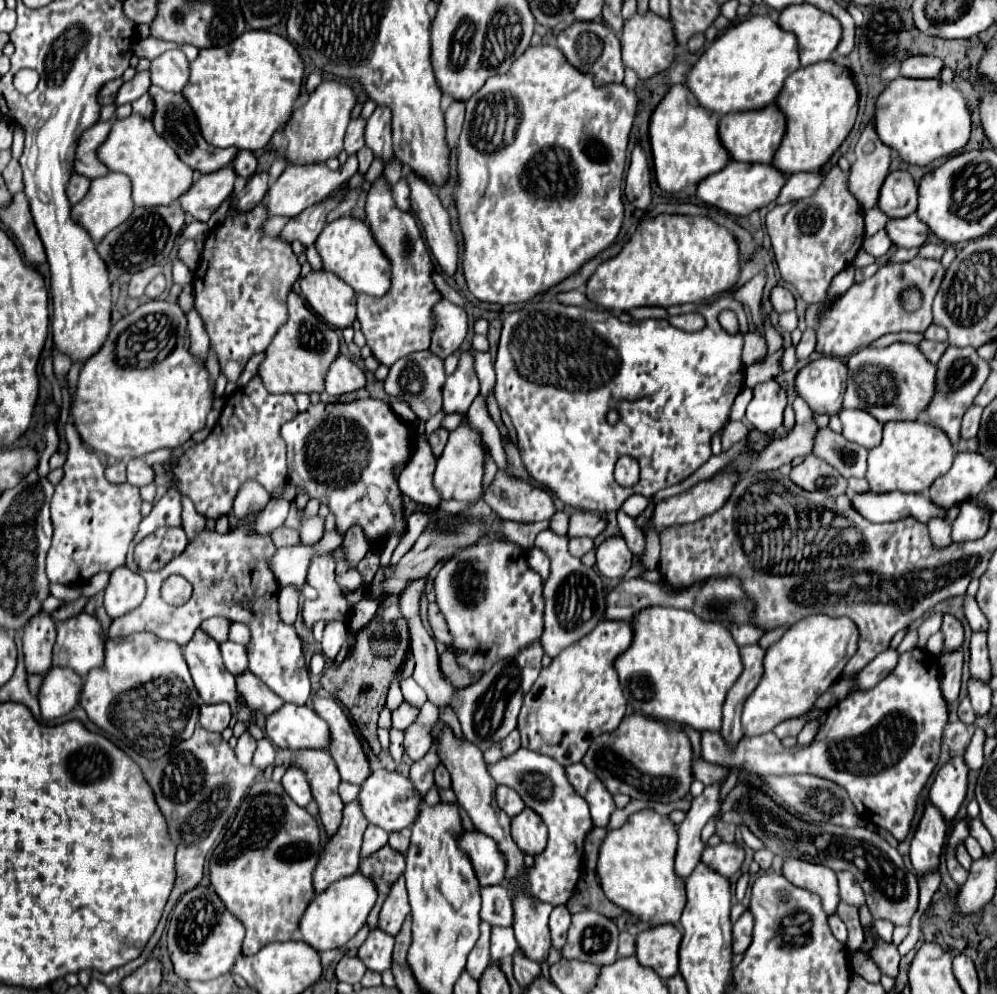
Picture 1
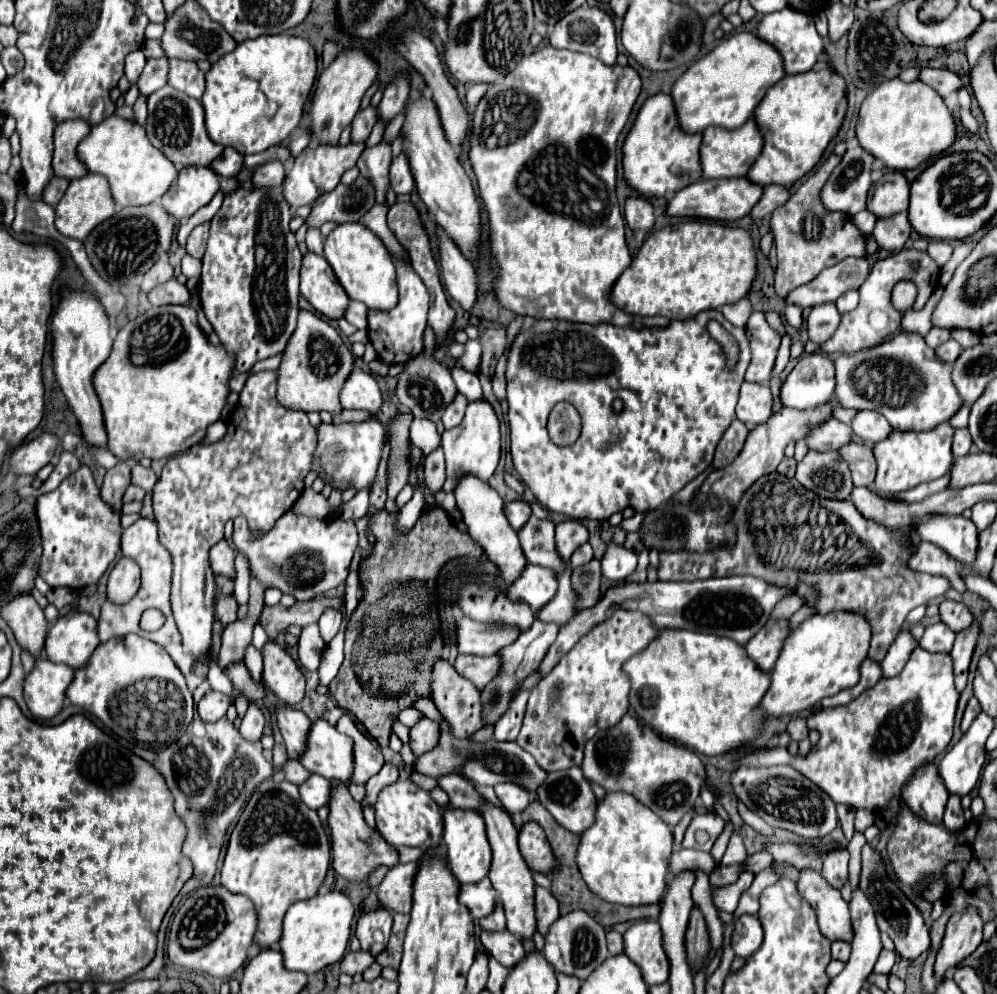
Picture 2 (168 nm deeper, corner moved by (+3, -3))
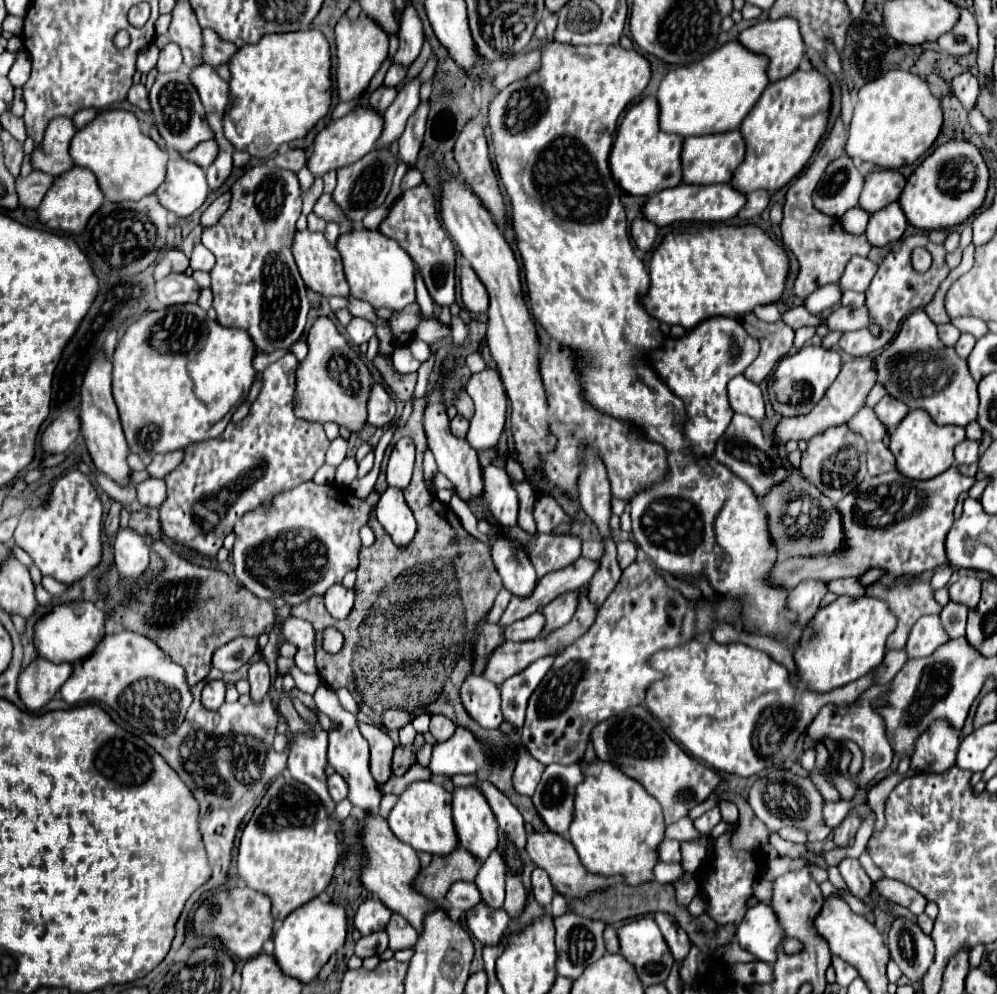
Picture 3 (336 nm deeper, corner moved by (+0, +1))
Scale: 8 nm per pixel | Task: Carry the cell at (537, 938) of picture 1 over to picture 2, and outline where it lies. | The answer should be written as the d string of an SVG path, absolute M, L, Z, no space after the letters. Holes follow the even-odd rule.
M488 802L488 808L480 808L480 814L486 820L486 830L488 830L488 840L492 846L492 868L490 868L490 882L494 890L498 892L498 898L506 910L506 928L516 934L518 938L532 938L536 930L536 908L534 908L534 878L530 868L526 868L524 858L520 856L518 850L518 832L508 818L506 812L496 808L492 802Z

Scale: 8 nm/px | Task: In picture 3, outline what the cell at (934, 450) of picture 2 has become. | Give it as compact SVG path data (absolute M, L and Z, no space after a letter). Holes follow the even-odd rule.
M913 410L909 412L901 424L891 432L891 452L895 456L899 472L903 476L911 476L911 480L927 480L931 476L943 474L947 468L953 466L953 448L965 438L965 428L947 424L947 426L937 426L931 422L929 414L925 410Z

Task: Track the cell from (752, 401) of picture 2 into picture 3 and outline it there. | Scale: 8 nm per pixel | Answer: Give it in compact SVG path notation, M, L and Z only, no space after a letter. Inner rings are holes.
M735 376L729 382L727 390L729 390L731 408L735 412L751 416L757 422L761 422L765 418L765 400L763 400L763 392L757 384L747 380L745 376Z

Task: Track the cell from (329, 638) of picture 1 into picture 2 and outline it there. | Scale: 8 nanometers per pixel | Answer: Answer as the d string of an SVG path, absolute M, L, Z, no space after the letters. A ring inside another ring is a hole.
M334 608L324 610L324 614L320 616L320 622L318 622L324 642L330 642L336 636L340 624L342 624L342 614L338 610L334 610Z

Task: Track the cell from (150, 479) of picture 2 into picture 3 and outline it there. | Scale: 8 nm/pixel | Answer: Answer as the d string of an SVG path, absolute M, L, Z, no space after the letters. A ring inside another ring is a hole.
M177 450L169 454L157 454L147 466L147 472L151 478L165 478L171 472L171 468L175 468L181 462L181 458L183 458L183 452L177 452Z

